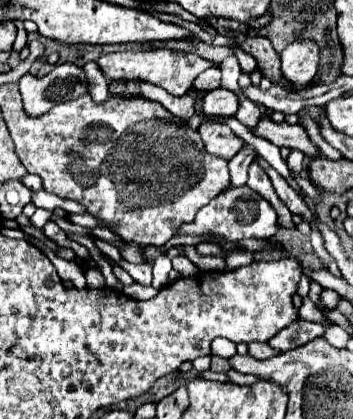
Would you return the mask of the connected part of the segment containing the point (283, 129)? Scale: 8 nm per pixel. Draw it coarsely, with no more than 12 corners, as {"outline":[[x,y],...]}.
{"outline":[[261,117],[257,137],[319,157],[305,127]]}

